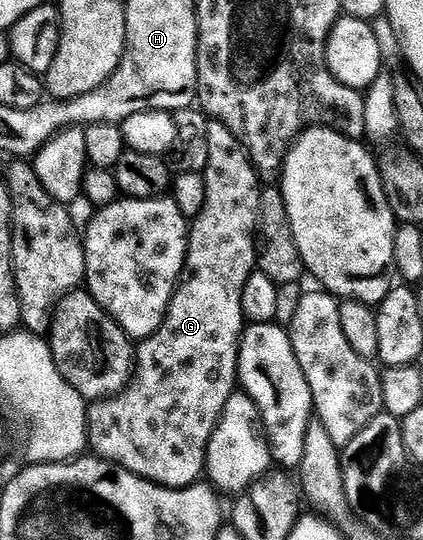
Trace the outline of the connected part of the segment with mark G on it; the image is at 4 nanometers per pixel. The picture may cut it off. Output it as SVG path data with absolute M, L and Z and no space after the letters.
M215 120L208 123L208 139L210 140L210 156L206 160L206 168L202 171L206 180L206 204L202 204L202 212L198 212L196 218L191 219L188 232L188 251L184 261L184 272L177 285L176 291L168 305L168 311L164 317L164 323L158 328L156 334L143 339L135 347L136 365L132 371L132 378L127 388L116 394L113 398L104 398L101 402L93 402L88 406L88 446L93 455L104 458L107 462L113 462L115 466L126 468L134 472L138 477L145 478L158 486L169 486L172 490L181 490L187 486L194 486L201 481L205 473L204 457L208 451L208 441L214 432L216 422L220 419L220 413L226 408L226 400L237 389L238 379L236 377L236 351L240 348L240 336L246 329L246 319L242 312L242 288L246 280L257 269L256 248L258 245L256 234L256 209L262 189L262 178L253 164L243 144L226 128L224 122Z

